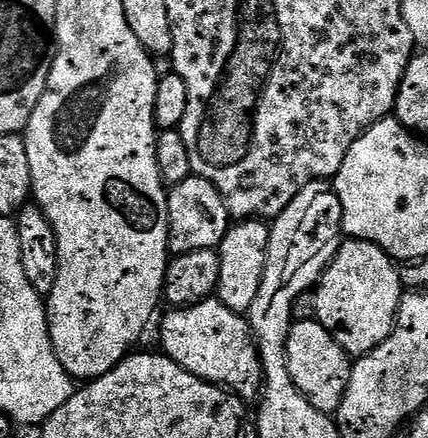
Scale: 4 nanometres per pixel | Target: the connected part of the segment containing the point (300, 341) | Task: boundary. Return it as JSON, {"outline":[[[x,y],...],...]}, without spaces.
{"outline":[[[298,320],[288,332],[287,350],[288,372],[298,391],[316,408],[320,408],[320,412],[337,415],[348,388],[352,365],[346,349],[330,335],[328,328],[324,328],[316,320]]]}

